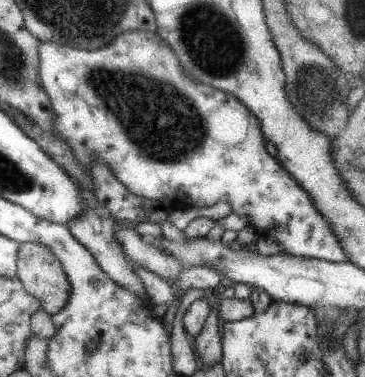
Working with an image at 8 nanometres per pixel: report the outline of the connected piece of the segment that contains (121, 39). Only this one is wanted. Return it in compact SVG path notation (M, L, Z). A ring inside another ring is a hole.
M136 30L124 32L124 34L116 36L108 46L93 50L68 48L64 44L45 41L39 44L37 51L38 74L41 86L49 98L53 129L58 134L58 138L61 138L72 149L76 160L79 160L88 170L90 170L89 164L94 159L98 159L110 167L116 180L121 182L128 192L145 199L160 200L164 197L177 199L182 206L189 208L196 206L200 208L201 206L212 206L216 202L226 202L230 206L232 214L247 216L249 218L248 224L253 226L256 234L272 238L280 247L280 253L284 255L326 260L330 263L347 261L342 247L329 227L329 222L325 222L325 216L322 216L313 206L310 195L303 191L300 185L281 167L276 157L266 153L266 149L264 149L266 140L261 134L258 119L254 118L252 112L244 108L233 94L216 90L212 86L202 84L200 81L186 76L187 72L181 67L173 51L155 33Z

